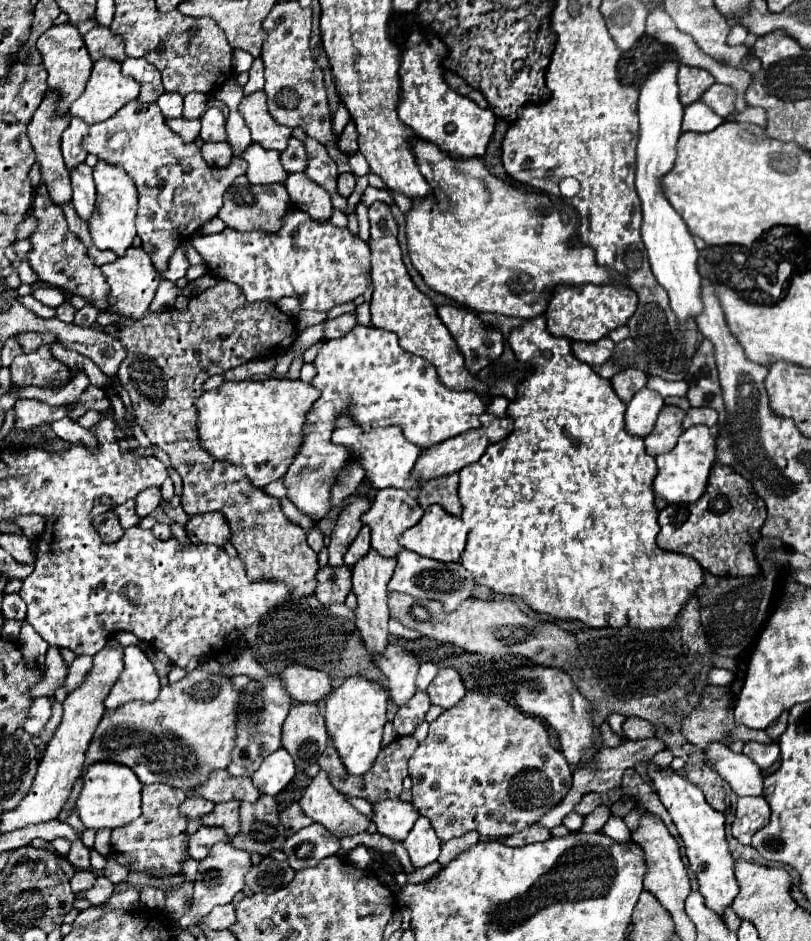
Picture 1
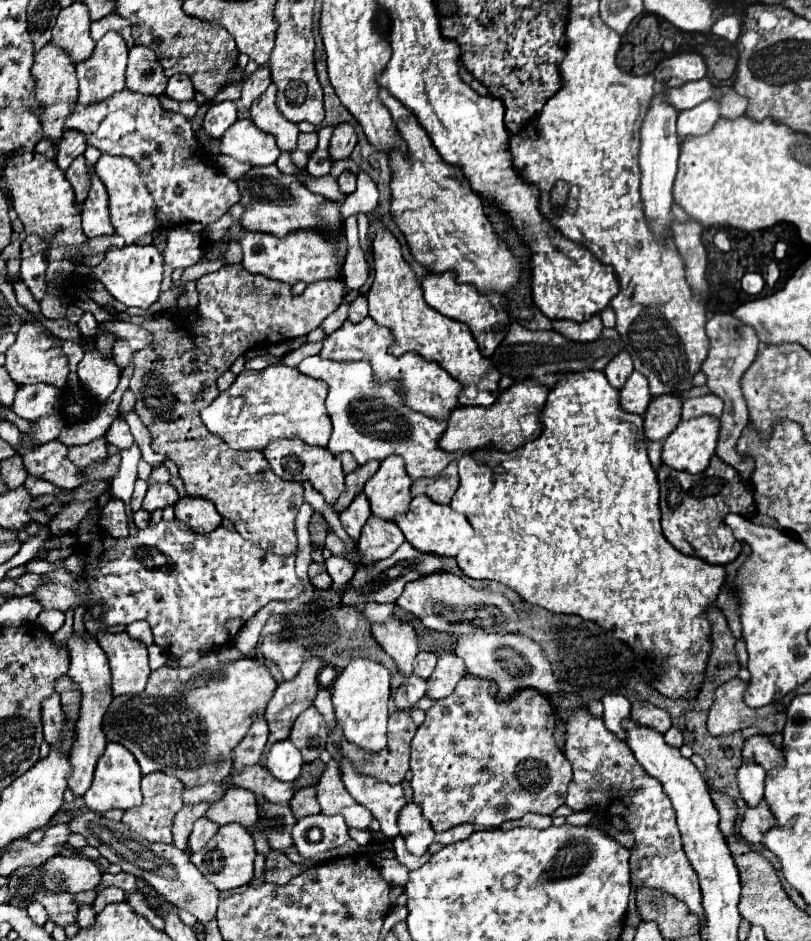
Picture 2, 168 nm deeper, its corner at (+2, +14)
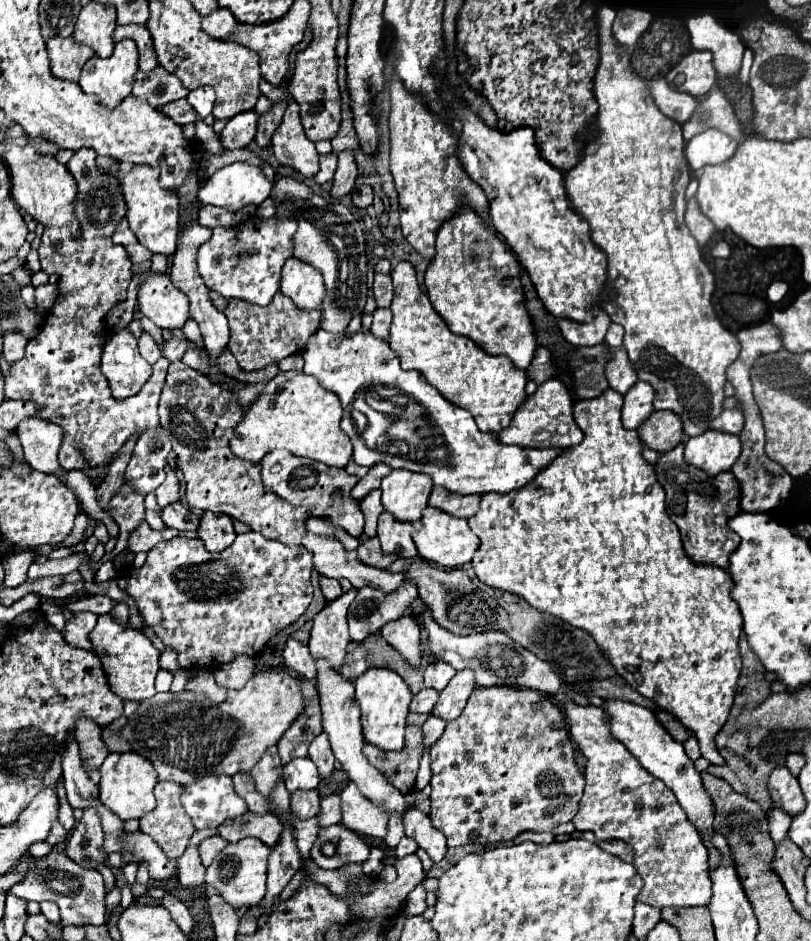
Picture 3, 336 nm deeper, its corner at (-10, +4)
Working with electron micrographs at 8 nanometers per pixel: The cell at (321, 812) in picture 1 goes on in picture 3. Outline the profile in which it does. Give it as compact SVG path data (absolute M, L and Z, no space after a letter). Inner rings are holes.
M348 782L348 786L340 794L342 798L342 826L348 830L354 830L362 836L372 838L384 838L388 816L384 816L382 808L374 806L370 800L366 800L356 784Z

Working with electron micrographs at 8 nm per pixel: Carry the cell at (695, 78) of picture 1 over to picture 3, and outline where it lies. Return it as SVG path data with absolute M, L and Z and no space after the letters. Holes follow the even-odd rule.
M692 50L666 74L666 80L678 92L686 92L698 98L706 96L718 80L716 68L712 68L712 54Z

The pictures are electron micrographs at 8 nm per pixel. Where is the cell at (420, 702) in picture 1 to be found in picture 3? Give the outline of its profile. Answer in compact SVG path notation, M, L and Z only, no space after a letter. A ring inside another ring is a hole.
M424 688L418 694L414 694L410 702L410 712L420 712L420 714L430 714L434 704L438 700L438 692L432 688Z

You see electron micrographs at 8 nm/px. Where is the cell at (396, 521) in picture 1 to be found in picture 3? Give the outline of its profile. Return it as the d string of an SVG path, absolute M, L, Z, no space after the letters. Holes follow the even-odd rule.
M392 470L382 480L382 504L400 522L416 522L426 508L432 492L432 480L426 474L410 470Z

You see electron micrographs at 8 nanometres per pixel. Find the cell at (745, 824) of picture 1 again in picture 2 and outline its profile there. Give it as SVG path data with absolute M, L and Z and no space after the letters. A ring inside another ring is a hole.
M762 800L760 806L746 808L746 814L744 814L744 820L742 820L742 826L740 826L740 836L750 844L760 846L764 834L770 828L774 828L774 824L776 824L776 818L768 810L768 804Z

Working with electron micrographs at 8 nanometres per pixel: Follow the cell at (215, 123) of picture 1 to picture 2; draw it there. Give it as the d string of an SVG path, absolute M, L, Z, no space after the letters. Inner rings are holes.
M220 102L220 104L212 104L206 112L204 118L204 128L208 134L212 134L214 138L220 138L236 120L236 104L234 102Z

